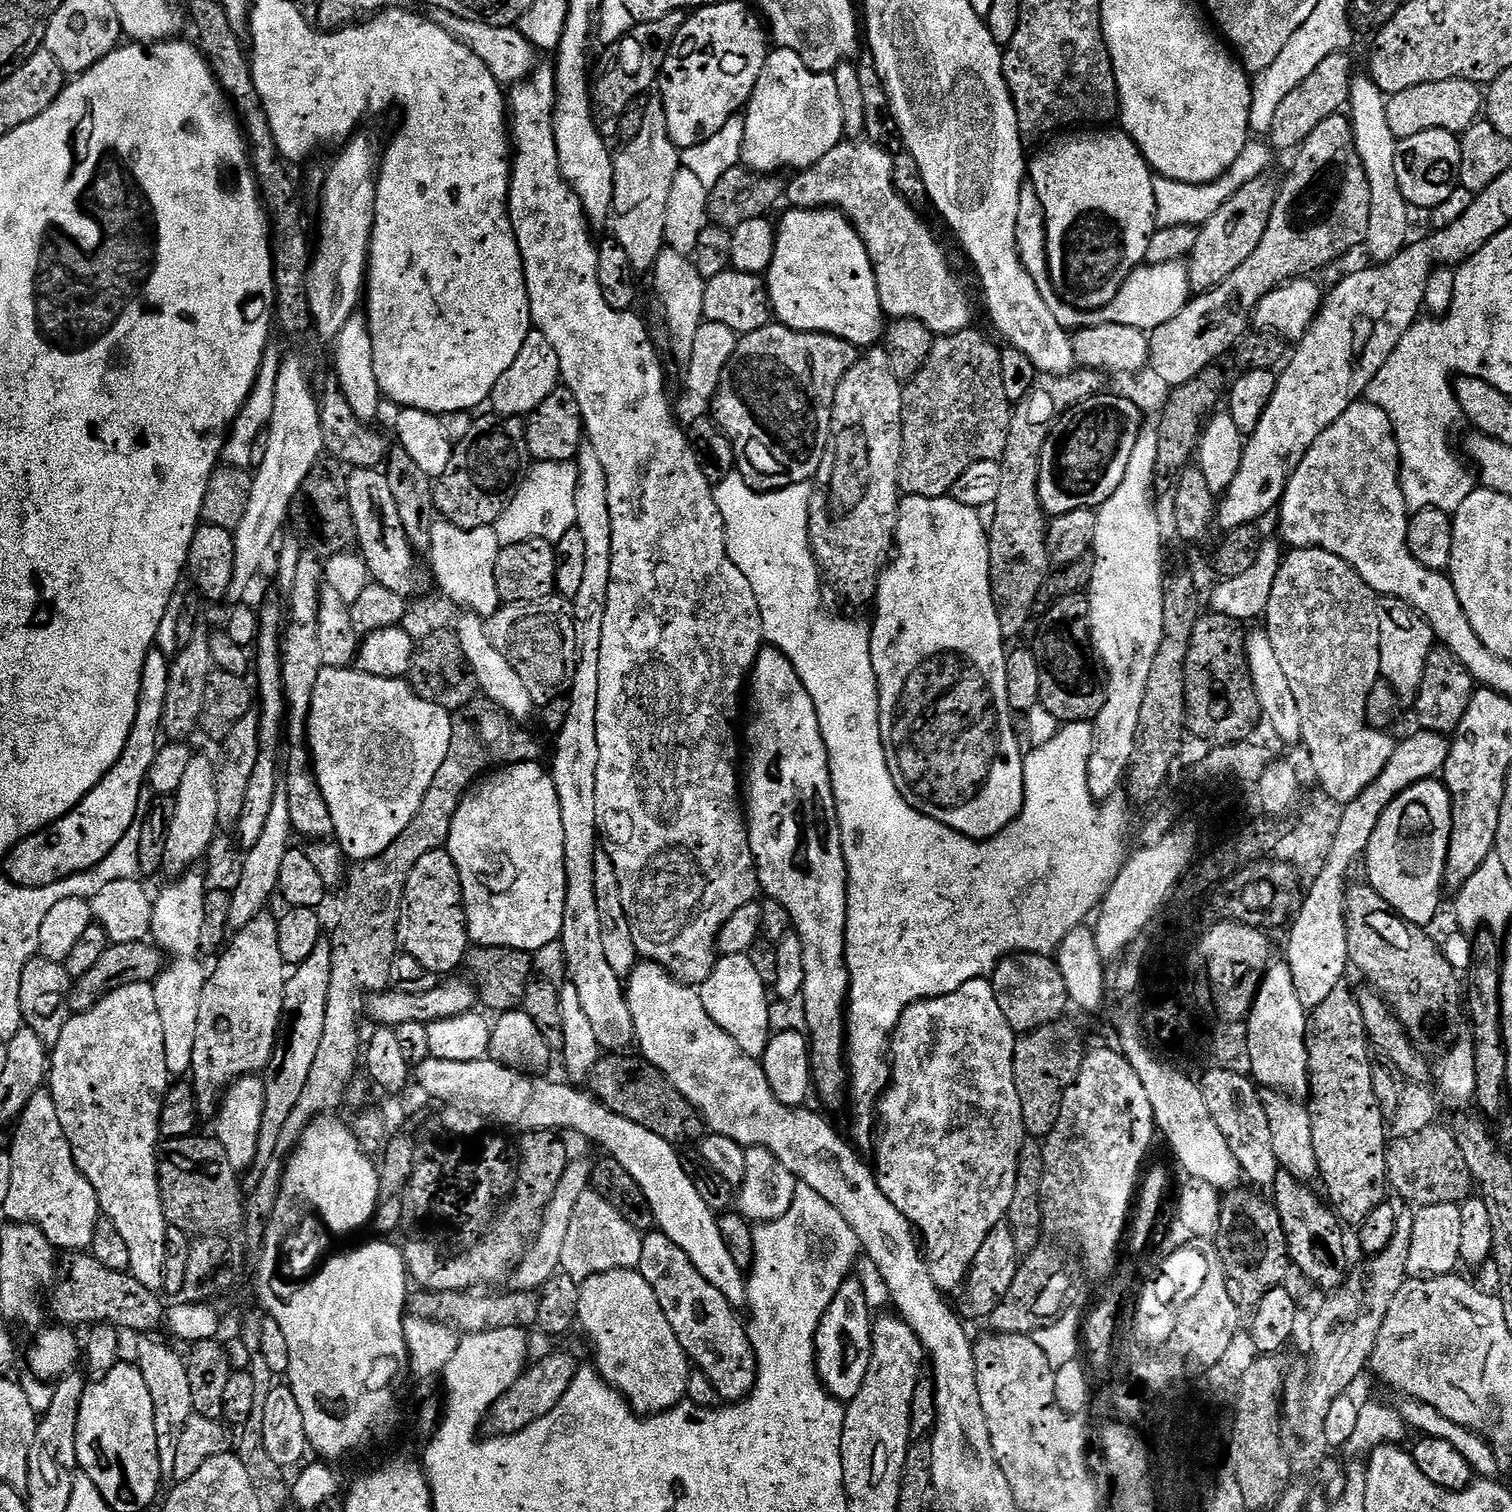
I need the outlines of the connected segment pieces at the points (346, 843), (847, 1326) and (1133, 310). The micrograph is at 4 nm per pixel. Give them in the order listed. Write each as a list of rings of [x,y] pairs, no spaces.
[[[355,666],[325,667],[318,674],[306,743],[316,781],[330,806],[330,818],[334,818],[335,839],[348,851],[349,861],[369,860],[382,854],[414,822],[434,774],[438,774],[446,754],[450,754],[453,719],[453,713],[422,698],[407,679],[371,676]]]
[[[849,1278],[842,1282],[816,1331],[816,1368],[820,1371],[820,1381],[841,1402],[854,1399],[858,1390],[862,1390],[872,1357],[874,1312],[868,1309],[868,1296],[864,1293],[863,1282],[856,1279]]]
[[[1179,260],[1160,265],[1145,263],[1129,274],[1126,282],[1118,290],[1114,302],[1110,302],[1105,308],[1099,310],[1085,311],[1083,323],[1088,326],[1117,324],[1151,330],[1162,326],[1162,322],[1170,322],[1174,314],[1178,314],[1186,307],[1193,292],[1187,263]]]

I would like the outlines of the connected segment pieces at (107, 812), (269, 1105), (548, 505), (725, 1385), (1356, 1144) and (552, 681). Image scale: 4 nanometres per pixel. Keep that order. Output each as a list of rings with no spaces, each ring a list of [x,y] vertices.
[[[159,650],[149,652],[142,670],[138,714],[134,718],[126,750],[122,750],[118,762],[101,778],[98,786],[85,794],[79,806],[8,851],[8,856],[2,861],[3,875],[7,879],[27,888],[50,886],[62,878],[103,864],[115,852],[124,835],[132,831],[141,815],[140,795],[146,792],[148,771],[156,757],[156,749],[162,744],[163,710],[170,681],[169,663],[168,654]]]
[[[322,938],[318,942],[318,946],[314,946],[314,954],[310,954],[310,958],[306,958],[301,964],[295,965],[291,969],[288,981],[284,987],[284,1013],[280,1019],[280,1035],[276,1037],[276,1045],[272,1051],[272,1057],[268,1063],[268,1067],[262,1073],[264,1081],[264,1109],[262,1110],[262,1130],[258,1134],[258,1150],[256,1151],[256,1162],[251,1168],[247,1169],[246,1180],[248,1176],[249,1185],[255,1186],[262,1178],[262,1174],[266,1170],[266,1166],[270,1166],[272,1160],[277,1159],[276,1151],[278,1150],[278,1138],[282,1138],[282,1129],[286,1127],[286,1122],[290,1118],[290,1114],[294,1114],[294,1106],[298,1106],[298,1098],[302,1098],[302,1090],[306,1086],[306,1082],[310,1079],[310,1069],[314,1067],[314,1058],[318,1055],[318,1046],[322,1042],[322,1030],[326,1030],[326,998],[330,994],[330,974],[332,973],[332,942],[331,939]]]
[[[575,463],[542,464],[527,473],[526,479],[517,488],[515,496],[508,501],[508,508],[495,522],[495,530],[501,542],[517,544],[527,540],[555,541],[557,530],[569,527],[576,519],[576,483],[578,474]]]
[[[652,1230],[644,1236],[638,1270],[642,1278],[650,1282],[654,1294],[658,1294],[658,1306],[662,1306],[666,1322],[674,1326],[682,1350],[699,1372],[710,1378],[710,1386],[714,1386],[721,1401],[735,1402],[750,1395],[756,1381],[756,1355],[745,1321],[740,1321],[741,1313],[717,1288],[710,1286],[698,1270],[694,1270],[694,1262],[690,1262],[664,1232]]]
[[[1341,986],[1326,998],[1311,1013],[1308,1033],[1310,1053],[1310,1111],[1316,1156],[1320,1160],[1320,1176],[1328,1179],[1328,1188],[1332,1191],[1331,1203],[1338,1209],[1338,1215],[1345,1225],[1359,1226],[1379,1204],[1385,1203],[1384,1196],[1390,1192],[1387,1168],[1389,1145],[1384,1142],[1386,1136],[1386,1116],[1380,1109],[1380,1100],[1376,1097],[1376,1084],[1372,1081],[1372,1056],[1366,1022],[1362,1016],[1360,1002],[1355,991]]]
[[[553,594],[547,600],[508,602],[487,617],[486,623],[488,637],[526,682],[533,701],[547,702],[571,693],[578,655],[576,619],[572,616],[572,604],[565,597]]]

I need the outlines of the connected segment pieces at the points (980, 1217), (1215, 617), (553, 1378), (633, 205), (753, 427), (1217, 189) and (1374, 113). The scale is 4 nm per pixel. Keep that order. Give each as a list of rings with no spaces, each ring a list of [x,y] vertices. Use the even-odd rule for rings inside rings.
[[[988,978],[971,980],[958,986],[958,990],[934,996],[931,1000],[917,1000],[902,1014],[898,1026],[892,1032],[890,1079],[874,1116],[876,1181],[882,1194],[886,1194],[886,1198],[890,1198],[890,1202],[894,1202],[894,1206],[898,1206],[902,1214],[906,1214],[913,1229],[922,1237],[922,1252],[928,1261],[930,1278],[934,1278],[934,1286],[938,1286],[945,1294],[951,1294],[955,1288],[957,1291],[967,1280],[974,1258],[978,1250],[982,1250],[982,1242],[986,1242],[990,1230],[994,1230],[994,1226],[998,1226],[1007,1217],[1010,1202],[1014,1202],[1014,1186],[1018,1182],[1018,1158],[1026,1139],[1022,1098],[1018,1098],[1018,1086],[1014,1078],[1014,1050],[1017,1039],[1018,1034],[1012,1029],[1010,1022],[1006,1022],[1006,1014],[1002,1014],[1002,1006],[998,1006],[998,998],[992,989],[991,979]]]
[[[1208,612],[1196,621],[1191,635],[1184,679],[1187,731],[1210,746],[1228,747],[1247,741],[1263,717],[1246,657],[1245,628],[1245,621]]]
[[[552,1352],[549,1356],[542,1357],[536,1365],[534,1364],[525,1371],[524,1375],[517,1378],[514,1386],[510,1386],[510,1390],[506,1390],[502,1398],[498,1398],[498,1402],[488,1413],[486,1424],[487,1427],[493,1428],[491,1431],[495,1435],[512,1436],[513,1433],[521,1432],[546,1414],[550,1414],[550,1410],[554,1410],[554,1406],[562,1402],[566,1390],[570,1390],[578,1367],[578,1361],[568,1352]]]
[[[645,111],[642,130],[638,138],[627,141],[624,149],[615,153],[614,202],[610,220],[611,235],[626,249],[630,266],[637,274],[651,273],[656,267],[658,254],[666,247],[666,202],[670,202],[670,186],[674,186],[674,174],[682,167],[681,149],[677,148],[668,133],[668,123],[663,111]]]
[[[770,322],[764,328],[743,333],[739,337],[734,354],[724,368],[716,395],[710,401],[711,415],[716,424],[730,438],[736,451],[735,471],[756,492],[778,492],[781,488],[789,488],[791,484],[806,484],[815,481],[818,470],[822,466],[822,458],[828,449],[828,440],[832,437],[832,407],[836,401],[836,391],[842,378],[854,367],[858,359],[856,345],[839,340],[836,336],[828,336],[824,332],[799,332],[779,322]]]
[[[1250,140],[1242,153],[1235,159],[1234,165],[1218,179],[1206,184],[1182,183],[1174,179],[1158,176],[1154,178],[1154,196],[1156,204],[1156,224],[1161,228],[1178,226],[1199,227],[1213,217],[1233,195],[1248,181],[1259,179],[1267,172],[1274,157],[1267,143]],[[1265,144],[1265,145],[1264,145]]]
[[[1356,74],[1352,77],[1347,111],[1350,113],[1350,142],[1358,150],[1358,158],[1362,158],[1362,170],[1366,170],[1366,182],[1370,182],[1370,226],[1366,249],[1373,256],[1373,261],[1387,262],[1404,251],[1409,243],[1408,199],[1402,194],[1402,186],[1398,186],[1398,174],[1394,170],[1397,138],[1394,130],[1390,130],[1390,122],[1386,119],[1386,93],[1378,90],[1378,86],[1367,74]]]

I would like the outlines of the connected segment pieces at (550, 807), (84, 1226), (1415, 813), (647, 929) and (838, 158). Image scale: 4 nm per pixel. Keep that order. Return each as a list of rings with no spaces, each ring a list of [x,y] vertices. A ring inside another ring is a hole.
[[[525,762],[509,764],[485,775],[462,798],[458,810],[454,814],[454,822],[450,822],[450,834],[446,850],[450,858],[454,858],[454,866],[458,866],[458,874],[464,891],[464,909],[468,919],[468,939],[473,945],[481,948],[513,948],[533,954],[539,953],[539,948],[548,948],[560,939],[560,932],[564,928],[564,911],[566,910],[566,830],[562,828],[562,810],[556,787],[552,781],[552,773],[540,762]]]
[[[47,1087],[39,1088],[26,1102],[26,1110],[20,1115],[14,1125],[16,1133],[12,1136],[10,1155],[14,1166],[14,1179],[10,1182],[10,1195],[2,1206],[2,1212],[14,1224],[35,1224],[46,1234],[47,1238],[58,1250],[91,1249],[96,1224],[102,1219],[100,1203],[96,1197],[94,1186],[78,1170],[74,1162],[74,1154],[70,1150],[70,1142],[62,1130],[62,1122],[58,1118],[58,1106],[54,1106],[54,1098]]]
[[[1439,779],[1423,780],[1406,790],[1382,814],[1378,826],[1368,843],[1367,883],[1382,894],[1389,908],[1409,924],[1428,926],[1440,912],[1440,891],[1445,891],[1447,852],[1450,850],[1452,834],[1452,798],[1445,783]]]
[[[537,67],[527,80],[520,81],[519,84],[515,85],[515,87],[507,93],[506,108],[510,113],[510,144],[514,149],[514,155],[511,157],[512,182],[508,186],[508,217],[512,220],[512,229],[516,234],[518,250],[522,254],[526,290],[528,291],[530,310],[532,311],[532,323],[535,331],[546,334],[546,338],[550,338],[550,346],[554,346],[554,350],[558,354],[560,378],[563,387],[568,388],[574,394],[574,398],[578,398],[578,406],[582,410],[584,431],[587,441],[598,450],[598,458],[602,458],[602,470],[606,470],[606,474],[608,475],[610,528],[612,530],[612,561],[610,562],[610,594],[606,598],[606,619],[602,622],[602,654],[598,662],[598,778],[596,779],[596,823],[599,831],[602,833],[603,851],[607,852],[610,862],[614,862],[614,870],[618,874],[618,886],[622,890],[622,906],[626,910],[626,918],[630,922],[630,934],[634,934],[634,946],[636,947],[637,953],[639,953],[645,961],[661,964],[674,979],[681,980],[684,984],[699,986],[704,983],[704,979],[712,973],[716,965],[718,959],[718,941],[722,926],[726,926],[726,922],[733,917],[734,910],[742,910],[742,906],[753,903],[753,901],[757,899],[756,892],[758,896],[756,863],[754,862],[752,851],[750,850],[748,830],[746,827],[746,812],[742,807],[742,780],[741,777],[740,780],[736,777],[736,763],[738,763],[739,760],[741,763],[742,760],[742,732],[741,729],[740,732],[736,729],[736,723],[740,720],[740,691],[742,691],[743,688],[745,691],[746,681],[749,679],[752,667],[756,665],[756,659],[758,658],[760,649],[765,643],[764,628],[766,629],[766,617],[760,607],[758,598],[754,594],[754,586],[750,586],[746,574],[742,574],[742,570],[738,570],[738,566],[734,566],[734,562],[730,558],[728,547],[726,546],[724,519],[716,505],[716,493],[713,485],[708,481],[706,474],[702,470],[700,460],[696,457],[696,449],[692,441],[689,440],[687,431],[685,431],[683,427],[680,429],[679,426],[676,425],[676,416],[672,413],[672,404],[668,401],[667,390],[664,389],[664,372],[660,369],[660,356],[656,353],[656,348],[652,345],[651,338],[648,337],[647,326],[635,316],[637,314],[635,311],[629,310],[626,312],[619,312],[618,310],[614,310],[606,302],[606,298],[602,298],[602,286],[598,282],[598,254],[596,253],[598,244],[595,239],[592,241],[594,232],[588,223],[588,217],[584,215],[582,202],[578,198],[578,194],[564,181],[564,175],[560,169],[560,163],[558,162],[558,146],[554,142],[554,110],[556,109],[555,71],[553,71],[551,67]]]
[[[841,142],[838,146],[834,146],[834,150],[830,150],[830,154],[826,154],[826,158],[822,158],[814,166],[809,168],[801,168],[795,173],[793,180],[789,179],[786,184],[787,199],[792,199],[790,202],[792,208],[834,208],[844,213],[848,217],[849,222],[856,228],[856,233],[862,238],[862,242],[868,251],[868,257],[872,263],[874,270],[874,278],[878,286],[878,298],[880,305],[884,311],[885,317],[895,318],[898,320],[920,320],[922,321],[936,336],[949,336],[955,332],[960,332],[962,329],[969,327],[972,321],[972,300],[968,297],[968,288],[960,281],[958,273],[952,269],[952,264],[948,261],[948,256],[944,253],[944,248],[940,245],[938,237],[932,233],[932,228],[919,216],[917,209],[913,207],[909,201],[901,196],[896,189],[896,185],[892,182],[892,166],[894,163],[893,153],[887,152],[888,148],[881,146],[879,143],[869,142]]]

